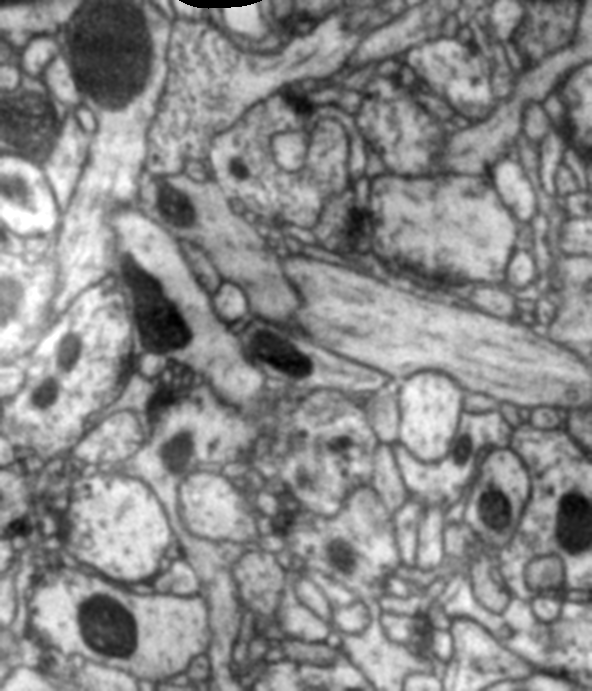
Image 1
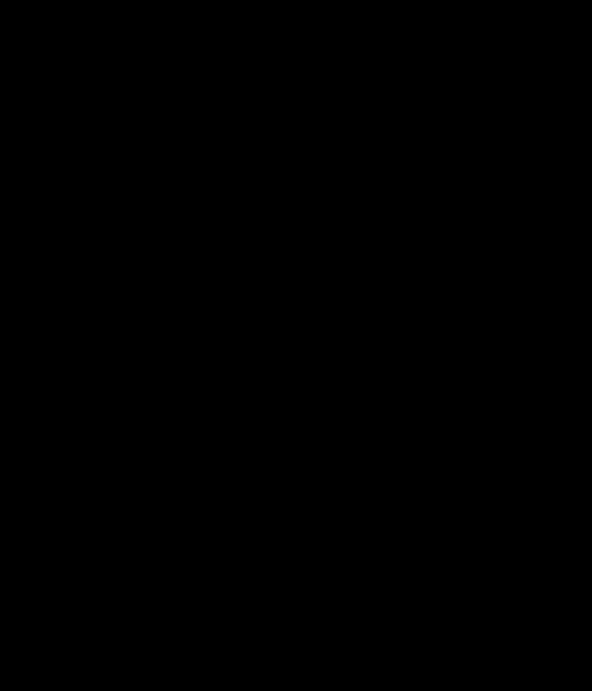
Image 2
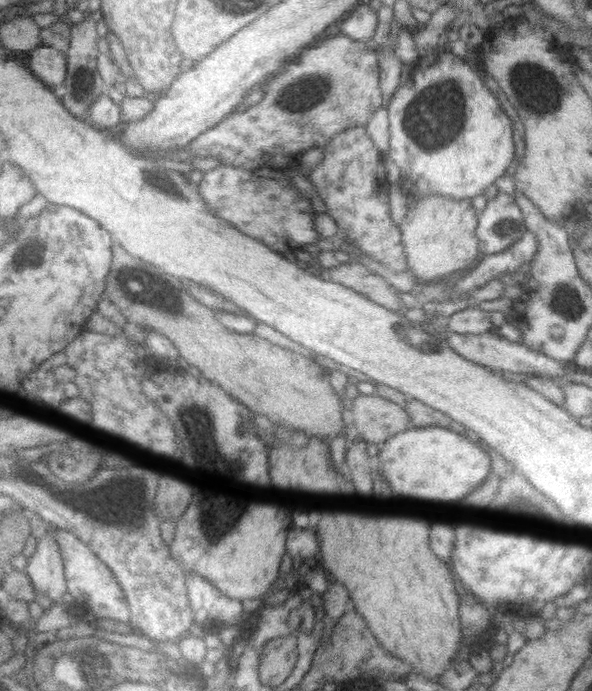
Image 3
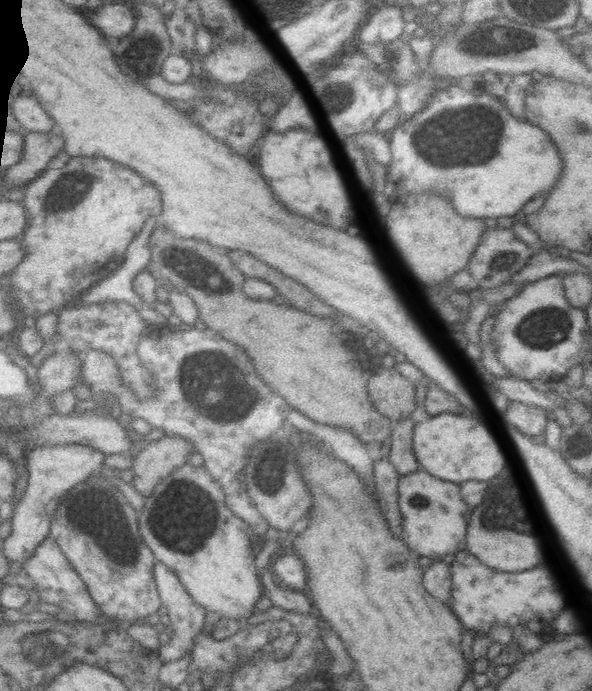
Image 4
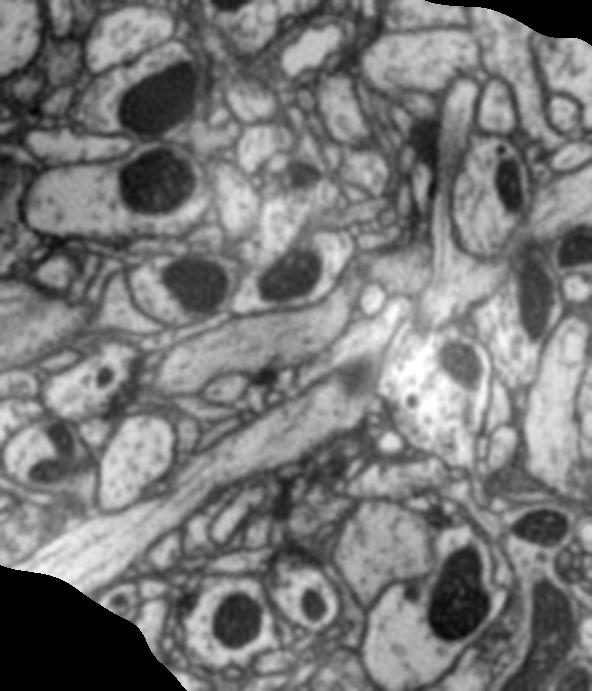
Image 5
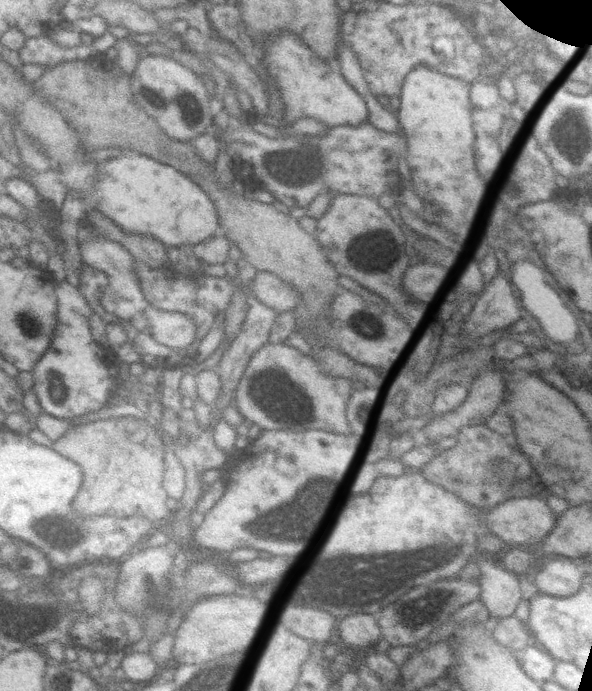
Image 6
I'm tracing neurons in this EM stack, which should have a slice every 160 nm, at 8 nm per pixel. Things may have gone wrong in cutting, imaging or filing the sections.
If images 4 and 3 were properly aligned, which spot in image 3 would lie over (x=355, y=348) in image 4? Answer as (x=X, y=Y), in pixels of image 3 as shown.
(x=328, y=377)

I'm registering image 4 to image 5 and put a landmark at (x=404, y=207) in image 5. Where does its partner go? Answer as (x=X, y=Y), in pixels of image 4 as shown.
(x=145, y=279)

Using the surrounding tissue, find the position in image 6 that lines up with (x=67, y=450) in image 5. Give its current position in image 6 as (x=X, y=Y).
(x=174, y=129)

